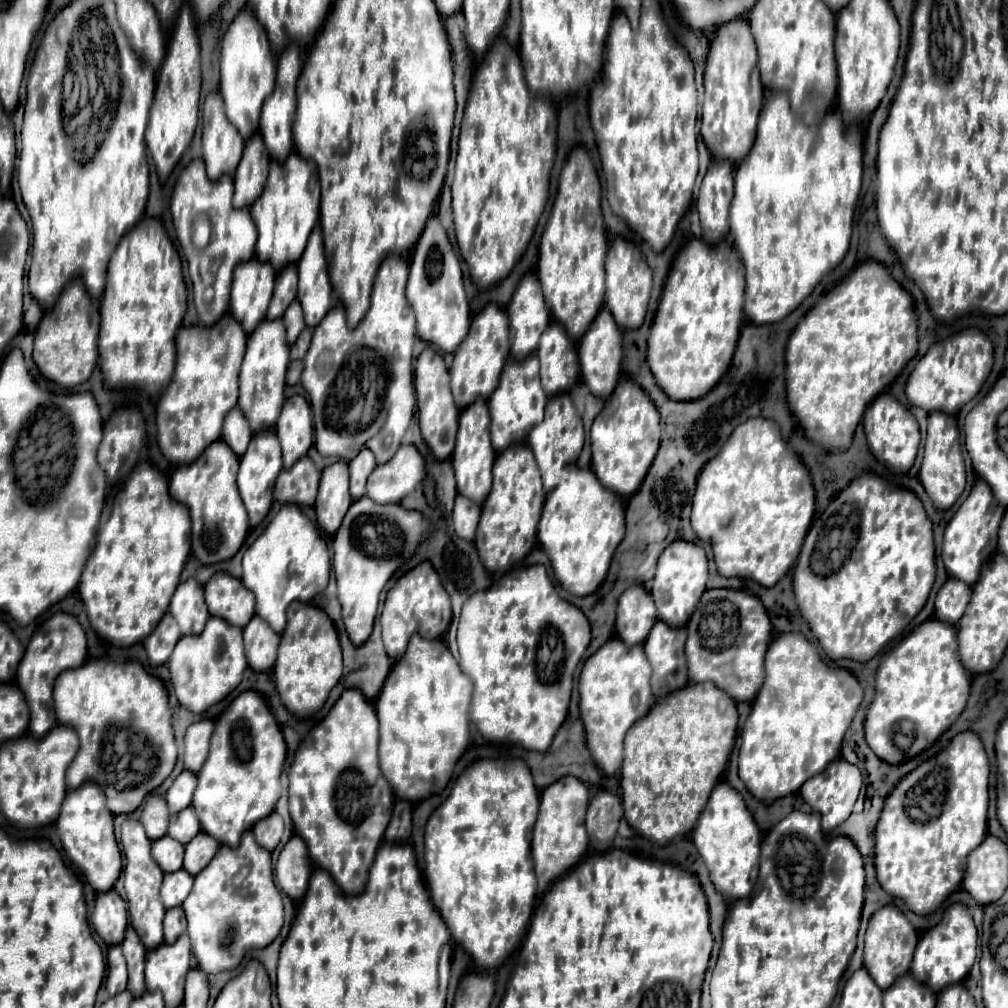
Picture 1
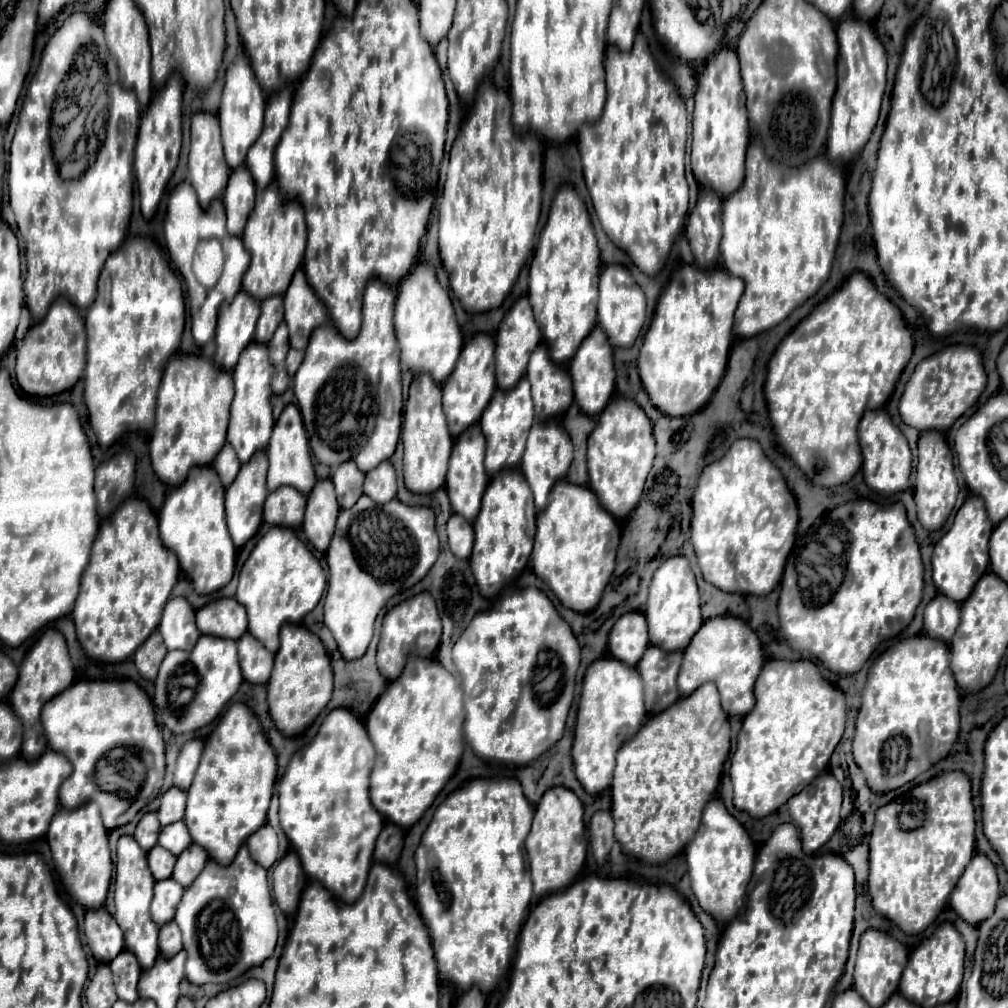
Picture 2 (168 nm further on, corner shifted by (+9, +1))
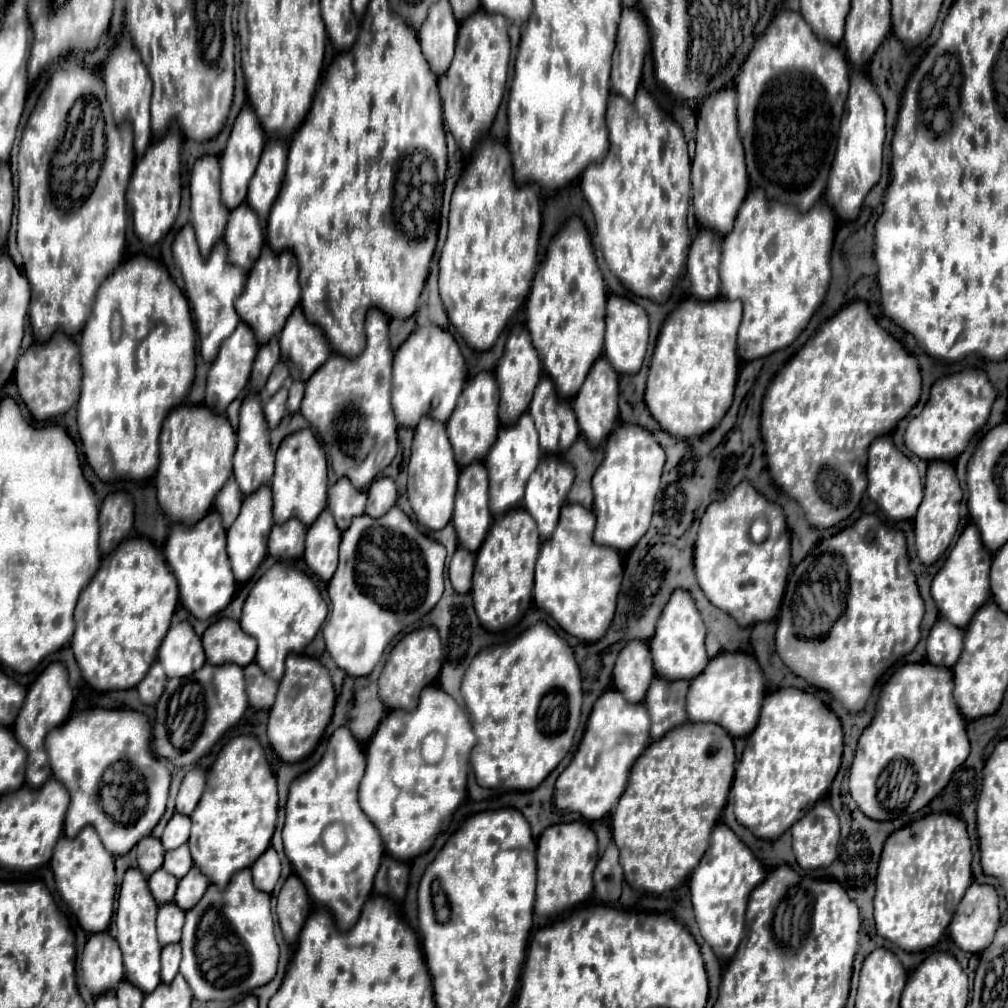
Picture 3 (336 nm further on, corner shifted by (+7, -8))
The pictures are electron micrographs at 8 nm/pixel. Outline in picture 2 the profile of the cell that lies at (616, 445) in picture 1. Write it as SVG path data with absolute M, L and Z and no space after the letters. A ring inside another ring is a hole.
M614 396L610 400L610 404L606 406L606 410L598 416L596 430L588 438L588 486L598 496L598 502L602 504L602 508L608 514L612 514L616 520L628 518L634 512L634 508L638 506L650 466L654 462L654 456L656 456L656 442L654 442L650 420L646 418L644 410L634 400Z

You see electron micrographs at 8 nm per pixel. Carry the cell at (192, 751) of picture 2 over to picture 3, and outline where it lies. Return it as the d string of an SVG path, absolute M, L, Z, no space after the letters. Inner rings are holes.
M194 767L190 769L180 785L178 797L176 797L176 811L190 815L196 807L196 803L200 801L200 795L204 791L204 783L206 783L206 771L202 767Z

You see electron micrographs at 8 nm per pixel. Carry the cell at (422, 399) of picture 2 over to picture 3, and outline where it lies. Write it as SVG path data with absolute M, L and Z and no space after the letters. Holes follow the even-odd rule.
M424 415L414 429L410 461L408 461L408 501L418 521L424 527L442 529L450 523L458 473L460 467L452 455L452 445L448 443L444 423L436 421L432 415Z

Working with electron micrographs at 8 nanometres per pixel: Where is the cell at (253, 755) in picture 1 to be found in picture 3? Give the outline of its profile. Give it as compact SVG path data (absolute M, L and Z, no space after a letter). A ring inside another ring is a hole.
M254 735L230 739L206 773L206 789L196 805L190 829L190 851L194 865L210 883L226 887L232 875L250 867L270 845L278 813L276 777L266 761L264 749Z

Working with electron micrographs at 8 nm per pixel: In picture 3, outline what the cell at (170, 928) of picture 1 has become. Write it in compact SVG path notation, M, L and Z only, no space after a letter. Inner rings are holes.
M170 943L162 947L162 983L172 983L180 967L180 957L182 957L182 949L178 943Z

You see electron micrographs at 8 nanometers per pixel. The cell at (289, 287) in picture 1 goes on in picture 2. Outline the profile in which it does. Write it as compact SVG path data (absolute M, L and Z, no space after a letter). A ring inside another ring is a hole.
M272 296L266 298L266 302L262 302L262 314L258 318L256 324L256 336L254 342L258 344L268 344L274 330L278 328L278 324L284 318L284 308L282 308L282 296Z

